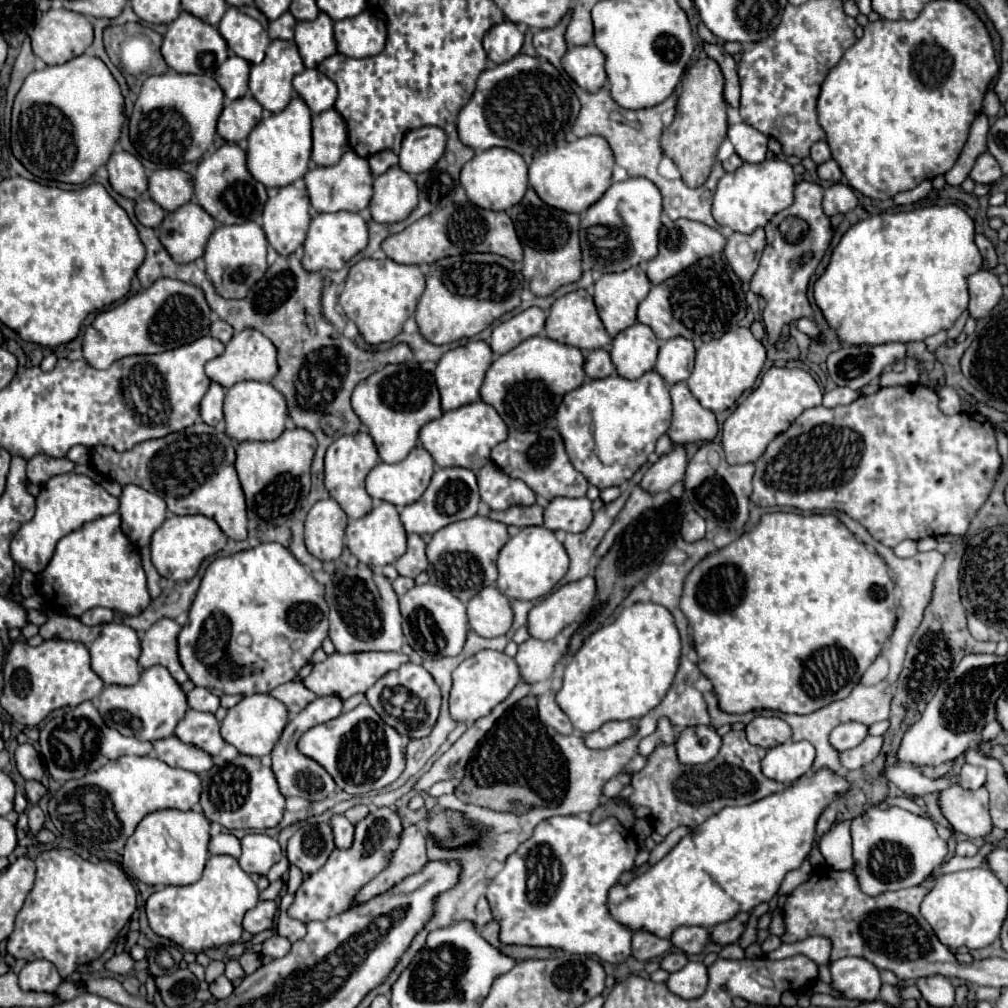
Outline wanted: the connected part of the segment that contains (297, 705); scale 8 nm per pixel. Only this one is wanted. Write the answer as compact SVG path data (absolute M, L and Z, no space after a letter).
M293 681L283 683L281 687L275 687L269 695L279 699L281 703L285 703L285 707L289 709L289 717L295 717L299 711L303 711L317 697L303 683L293 683Z

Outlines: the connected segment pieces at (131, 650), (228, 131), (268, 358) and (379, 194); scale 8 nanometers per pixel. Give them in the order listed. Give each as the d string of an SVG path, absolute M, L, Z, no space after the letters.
M107 623L101 635L89 645L91 667L105 681L115 685L135 685L141 669L137 659L141 655L141 643L129 625Z
M249 93L241 99L227 101L227 105L223 107L223 113L219 117L217 135L229 143L247 139L247 135L261 121L261 117L263 117L263 107Z
M243 329L243 331L233 335L233 339L227 343L223 355L211 359L205 365L205 371L207 371L211 381L221 383L225 389L233 387L239 381L249 381L249 379L251 381L267 381L269 383L279 371L277 347L271 343L271 339L267 339L257 329Z
M391 167L383 175L375 177L373 183L373 199L369 203L371 215L377 223L397 223L409 217L409 213L417 207L417 185L409 173L405 173L401 167Z

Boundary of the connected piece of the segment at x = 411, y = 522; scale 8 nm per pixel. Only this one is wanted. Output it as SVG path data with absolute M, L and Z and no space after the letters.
M437 469L423 497L401 511L401 523L407 533L417 533L417 535L435 533L449 523L473 517L477 513L479 501L481 499L475 473L471 473L469 469Z

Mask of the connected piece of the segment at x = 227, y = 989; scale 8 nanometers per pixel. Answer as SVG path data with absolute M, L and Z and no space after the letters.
M221 975L221 977L217 977L217 981L213 981L209 985L209 991L213 993L215 999L225 999L233 993L233 983L225 975Z

